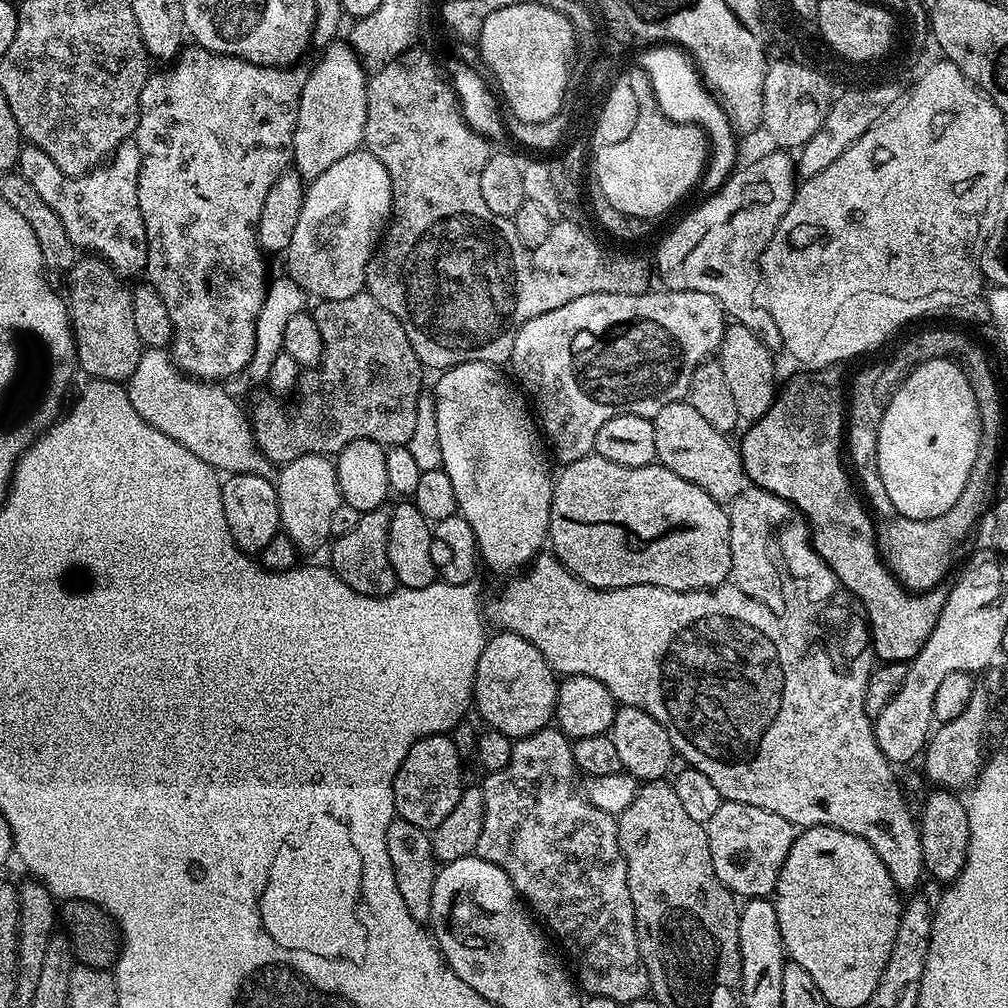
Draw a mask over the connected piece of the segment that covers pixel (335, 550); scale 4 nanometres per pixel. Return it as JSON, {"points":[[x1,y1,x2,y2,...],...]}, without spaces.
{"points":[[387,507,375,508,369,512,361,512,358,526,350,530,350,534,342,534,331,541,332,561,330,567,333,572,358,594,367,596,389,596,396,591,396,575,394,566,390,566,388,557,388,539,390,538,391,511]]}

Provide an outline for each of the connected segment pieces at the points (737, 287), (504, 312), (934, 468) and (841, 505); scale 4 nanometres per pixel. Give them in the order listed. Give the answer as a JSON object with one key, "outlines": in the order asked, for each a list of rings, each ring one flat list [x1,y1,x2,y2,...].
{"outlines":[[[771,150,772,152,768,152,765,154,761,160,756,160,753,164,748,164,743,168,743,166,737,167,729,180,724,183,718,192,711,193,707,198,708,200,704,200,700,205,697,206,693,212,688,212,684,217,680,220,680,225,677,226,676,229,673,230,672,233,669,234,668,237,665,238,664,241,660,244,660,280,665,289,669,292,697,292,698,294,706,294,707,296,712,296,720,305,724,307,725,313,735,323,741,324,742,326,746,326,746,330,750,330,754,335,757,336,758,339,764,345,773,350,783,349,784,343,782,342,782,334,778,334,778,322,774,322,774,314,772,313,772,309,770,307,770,301,767,295,762,294,762,268,761,268,761,260,766,250,766,246,772,240,772,235,774,234,774,230,778,227,778,225,782,222,782,218,786,214,786,210,790,210,790,206,792,205,792,200,796,196,796,189,798,187,798,173,796,170,796,166,793,160,793,157,789,155,787,151,784,150]],[[413,46,400,56,389,61,384,67,375,71,368,82,368,105,366,106,366,126,364,127,363,147,386,170,392,187,392,215,378,247,372,253,372,261,368,264,366,290,378,302,378,306,386,306,398,322,406,330,406,338,410,338,410,346,414,346,414,354,418,354,420,363,425,369,447,370,466,362,486,362,493,366,504,366,511,361,514,350,514,338,518,338,518,330,530,322,530,318,538,318,538,314,546,314,550,310,558,310,558,306,566,306,574,302,574,298,582,298,586,294,601,292,602,294,634,294,642,295,649,291,648,264,644,260,635,260,632,256,615,256,607,252,592,236,587,236,585,229,568,219,553,223,550,236,537,249,527,248,518,236,513,221,506,216,494,214,490,206,482,198,482,170,486,170,486,162,492,156,494,148,486,137,480,136,467,124,460,110,459,98,449,78,442,71,441,65,421,46]],[[947,358,916,365,896,387,886,406,886,414,882,414,882,426,878,430,878,474,882,474,880,488,896,507,895,515,930,519,950,510,961,497,979,449,980,411,968,373,957,361]],[[836,366,800,370,785,388,783,385,777,391,770,410,766,410,761,420,751,421,747,425,748,433,738,440,740,461,744,464,745,477,755,487,788,500,808,520,812,545,817,554,832,568,839,587,849,588,864,607,863,615,866,617,873,653,884,662,910,662,920,653,922,646,926,646,926,638,934,634,934,626,938,626,938,618,942,614,942,606,946,606,948,588,939,586,924,592,908,591,881,559,877,525,872,525,863,502,856,497,856,492,852,489,853,481,842,455,842,441,846,436,846,380,844,384,844,376,840,370]]]}

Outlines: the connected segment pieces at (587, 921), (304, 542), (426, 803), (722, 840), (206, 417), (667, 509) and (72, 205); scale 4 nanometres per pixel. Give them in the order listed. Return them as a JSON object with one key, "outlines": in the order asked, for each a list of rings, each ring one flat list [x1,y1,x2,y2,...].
{"outlines":[[[549,726,529,736,519,737,510,750,510,762,506,762,503,770,483,777,485,818,475,855,506,870,527,907,543,921,553,937,556,935,560,939,561,946,576,963,575,975,584,992,588,996,610,998,616,1005,626,1006,635,1000,645,999,650,992,646,966,638,950,634,902,630,902,626,862,620,854,615,819,598,810,598,806,584,797,578,780,576,784,576,776,578,769,572,753,572,740,565,732]],[[316,453,302,455,281,467,276,481,279,500,280,524,283,533,295,542,297,549,304,552,318,550,329,543,331,519,343,503,337,484,335,463]],[[448,734,424,736,410,746,410,754,406,754,394,778,394,806,399,819,425,830,433,830,458,805,466,781,464,768,460,765,460,752,452,738]],[[724,800,718,806,718,810,714,810,714,818,708,820,706,827,710,842,710,858,714,862,714,874,718,874,718,882,722,882,722,886,729,888,737,898,771,897,776,891,778,874,786,862,786,854,790,854,790,846,798,835,794,825,786,822,782,814,762,810,762,806,746,806,742,802]],[[161,348,145,349,139,358,138,368,126,382,128,397,131,405,142,418,162,434,174,439,180,445,190,450,211,465,217,471,229,475,238,473,257,474,258,477,273,479,277,475,277,467,270,463,260,451,256,449,256,440,253,437,251,419,247,411,237,404,231,394,216,382,199,381,181,371,172,360,171,355]],[[598,455,563,465,552,486,548,540,554,555,579,580,595,588,649,584,679,592,719,588,731,577,730,522,725,505,710,498,702,486,678,478,665,464,622,466]],[[135,139,123,140,111,157,103,164,85,172,83,176,67,176,40,148,24,146,20,149,18,171,54,214,66,226,70,242,78,250,95,254,121,277,136,276,148,266,148,239,138,206,138,178,140,177,140,151]]]}

